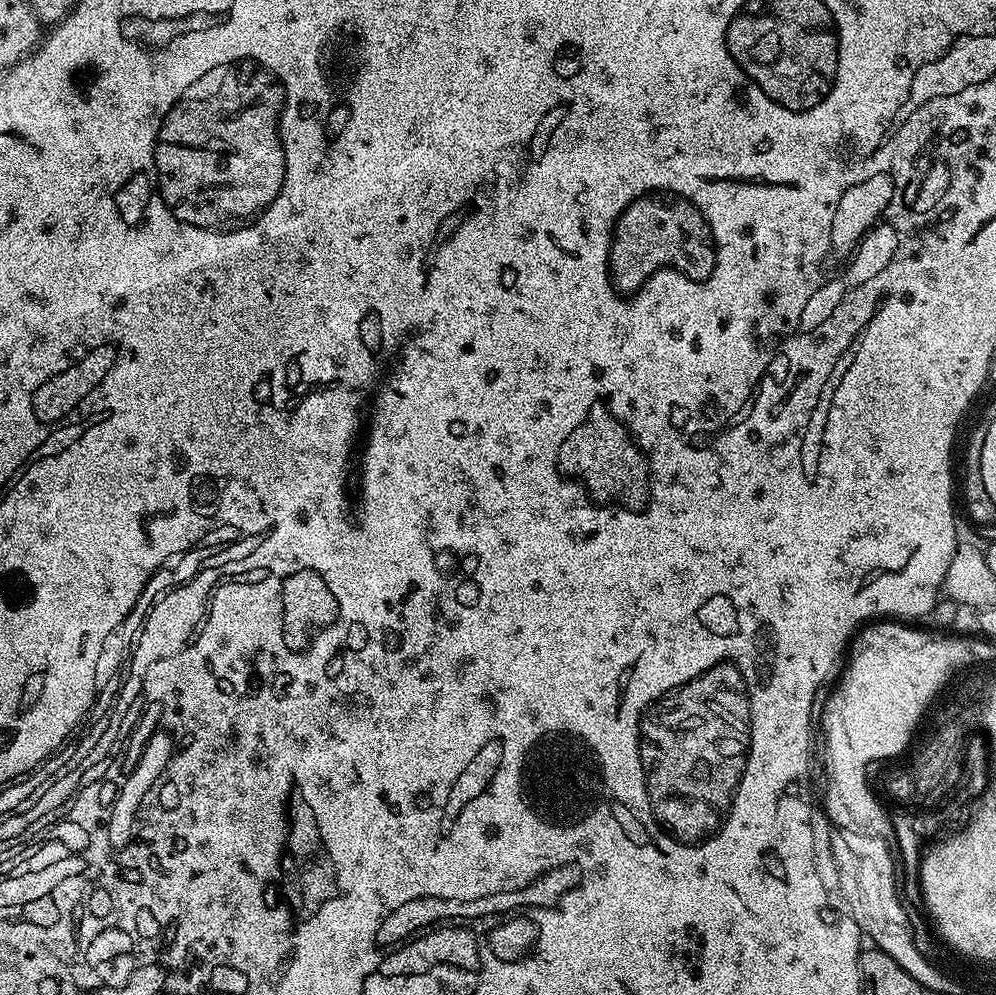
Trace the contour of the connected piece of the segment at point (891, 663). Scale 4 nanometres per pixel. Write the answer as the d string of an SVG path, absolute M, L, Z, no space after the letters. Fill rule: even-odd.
M869 623L851 645L850 655L847 657L848 665L840 676L840 685L824 704L824 736L828 739L826 749L832 753L834 784L839 790L870 790L865 773L866 762L901 755L901 745L904 744L913 721L919 716L925 700L934 692L934 686L940 682L938 634L919 632L918 629L907 628L904 624L907 623Z

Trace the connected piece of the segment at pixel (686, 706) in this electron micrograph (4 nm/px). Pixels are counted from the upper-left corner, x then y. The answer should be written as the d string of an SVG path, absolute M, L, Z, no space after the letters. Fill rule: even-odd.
M720 656L720 660L712 660L708 668L692 672L688 680L680 680L680 684L672 684L672 688L656 692L652 700L644 700L644 704L640 704L640 712L636 712L636 764L640 764L640 784L644 784L644 800L648 800L648 816L652 816L652 828L656 828L664 840L672 840L672 844L680 844L680 848L692 848L692 852L696 852L696 848L704 848L704 844L712 844L712 840L720 840L720 832L728 828L728 820L732 820L732 812L736 812L736 796L740 796L740 784L744 784L748 768L752 768L752 744L756 744L752 684L748 684L748 676L744 676L744 668L740 668L740 660L736 660L736 656Z

